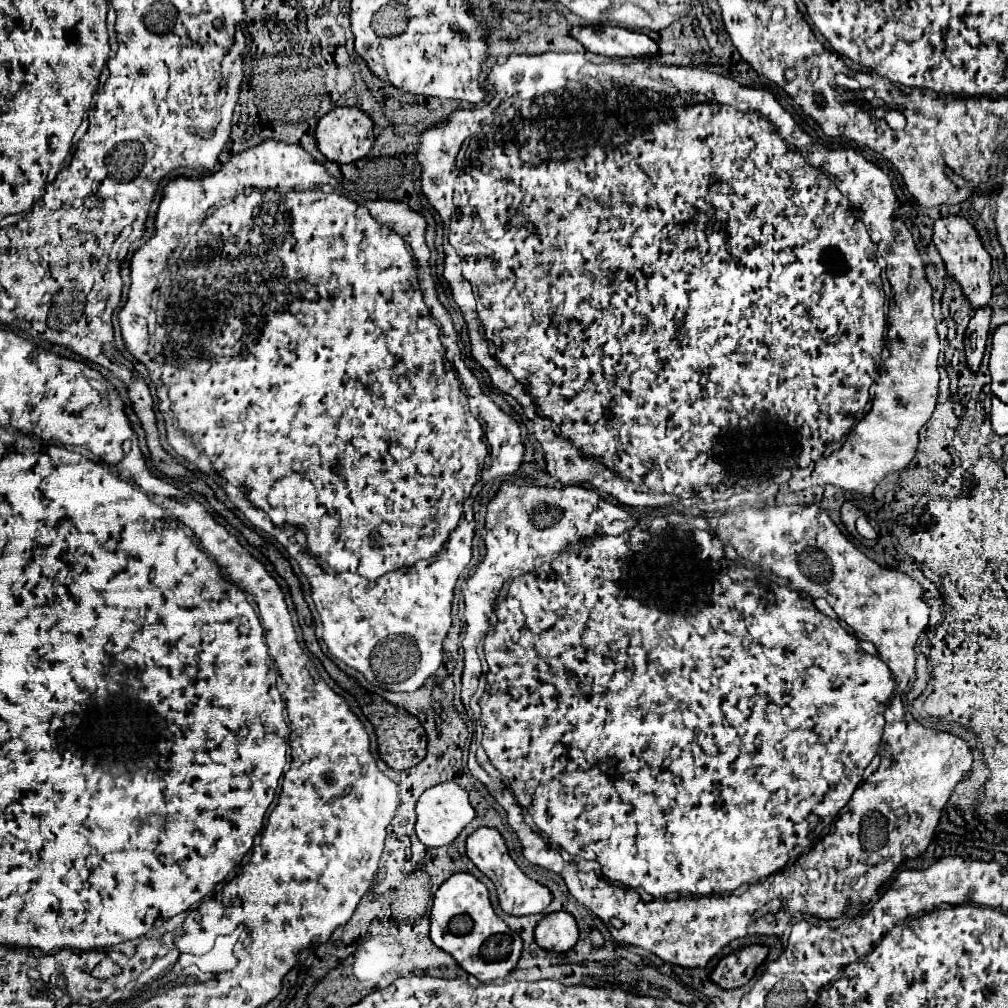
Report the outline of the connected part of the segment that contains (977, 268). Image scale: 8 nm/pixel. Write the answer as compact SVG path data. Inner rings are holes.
M941 217L933 225L933 243L945 263L945 269L951 279L955 279L963 291L963 295L969 299L971 309L981 309L991 299L991 257L981 245L981 239L973 225L963 217Z

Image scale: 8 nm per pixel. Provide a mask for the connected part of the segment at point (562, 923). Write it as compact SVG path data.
M565 911L545 915L535 927L535 943L545 951L565 953L577 943L577 937L577 923Z

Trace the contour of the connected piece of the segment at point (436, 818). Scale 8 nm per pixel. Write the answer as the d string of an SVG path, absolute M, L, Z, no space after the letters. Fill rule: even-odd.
M439 783L431 789L427 789L419 801L417 801L417 823L415 823L415 833L419 841L427 847L443 847L449 845L463 829L465 825L475 817L473 807L469 805L467 791L461 789L457 783Z

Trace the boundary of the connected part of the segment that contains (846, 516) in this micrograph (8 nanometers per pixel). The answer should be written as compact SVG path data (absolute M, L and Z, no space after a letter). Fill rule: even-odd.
M851 501L843 503L843 507L841 507L841 521L845 523L845 527L849 529L851 535L857 535L857 531L855 531L855 521L857 521L857 517L861 517L861 515L863 515L863 513L861 513Z

